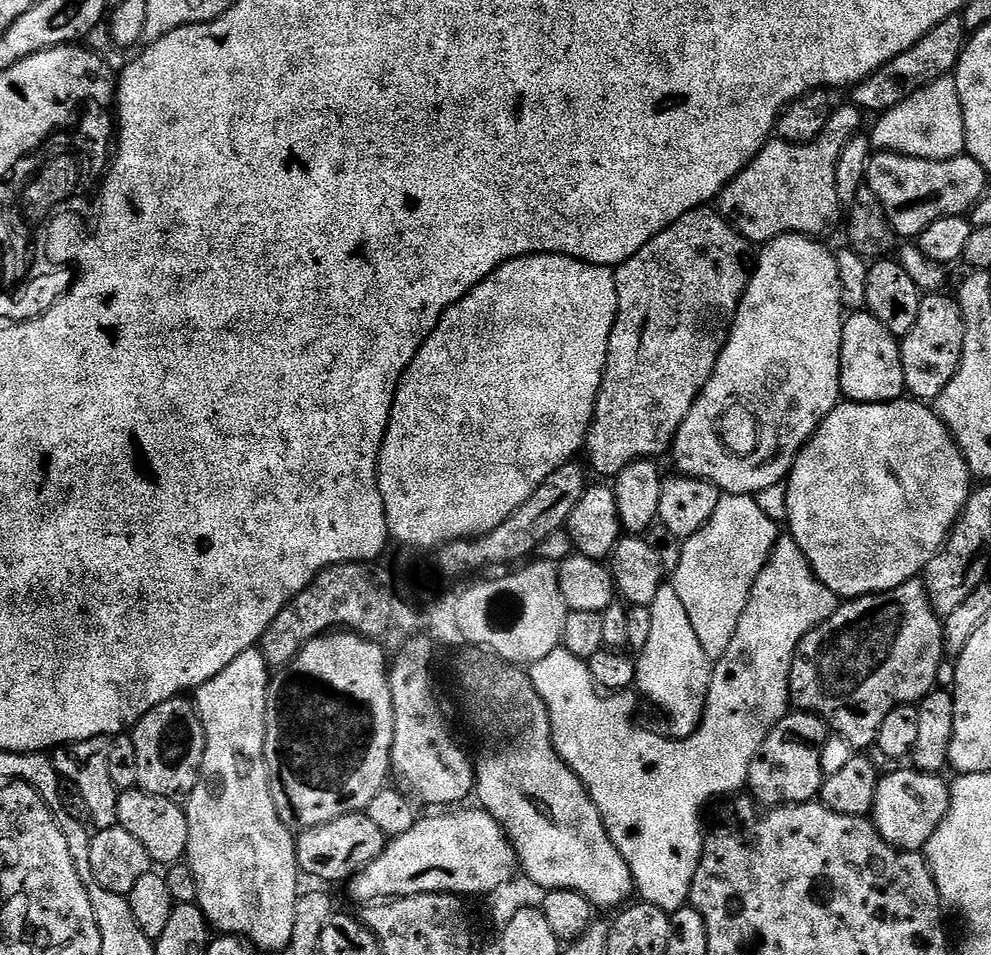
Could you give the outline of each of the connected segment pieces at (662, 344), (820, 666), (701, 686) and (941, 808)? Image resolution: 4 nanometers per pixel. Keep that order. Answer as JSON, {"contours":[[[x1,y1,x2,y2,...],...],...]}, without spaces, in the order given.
{"contours":[[[697,210,686,213,682,218,675,220,669,228,663,228,649,244,642,246,642,250,638,250,638,254,634,254,625,264,619,265,615,269,618,310,610,334,606,370,602,378,600,393,596,399,596,413,592,419,592,428,588,431,586,441,586,456,588,452,588,460,592,463,592,468,600,476,615,478,635,460,660,458,656,456,662,455,663,452,667,453,671,449,672,445,676,443,676,435,686,418,686,414,690,414,690,410,697,398,700,397,700,391,706,386,706,382,710,382,710,378,714,374,714,366,726,346,740,300,744,297,745,290,748,289,750,269,754,264,754,248,748,243,748,239,737,232,723,216,715,211,712,211,713,213,708,211,712,210]],[[917,578,877,596,841,603,831,618,806,634,792,659,788,695,799,711,823,720,852,750,868,750,864,748,875,745,878,726,890,710,903,704,919,705,936,688,938,666,945,658,941,617,932,609,923,579]],[[666,582,659,588,649,610,652,622,650,637,637,659,635,687,640,690,642,698,644,696,670,716,671,737,686,740,697,731,704,716,714,666,699,645,698,634,673,583]],[[904,766,901,772,885,775,876,788,876,798,870,819,876,825,878,834,887,844,902,852,920,852,928,845,938,826,950,810,952,790,943,775,934,772,917,772]]]}

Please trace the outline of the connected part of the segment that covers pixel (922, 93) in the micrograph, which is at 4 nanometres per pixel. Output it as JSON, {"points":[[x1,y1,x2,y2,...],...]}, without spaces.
{"points":[[943,76,941,80,935,80,922,90,910,94,910,98,906,98,906,102,894,106,877,120,880,121,876,124,876,132,880,137,875,137,874,144,879,151,901,152,903,156,926,158,927,160,952,160,965,151,962,102,958,98,958,86,952,76]]}

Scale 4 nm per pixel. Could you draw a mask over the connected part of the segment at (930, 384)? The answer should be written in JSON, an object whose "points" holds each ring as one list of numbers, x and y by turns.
{"points":[[928,294,921,299,914,330,900,340,907,395,917,402,935,402,958,374,964,349,964,315,955,295]]}

